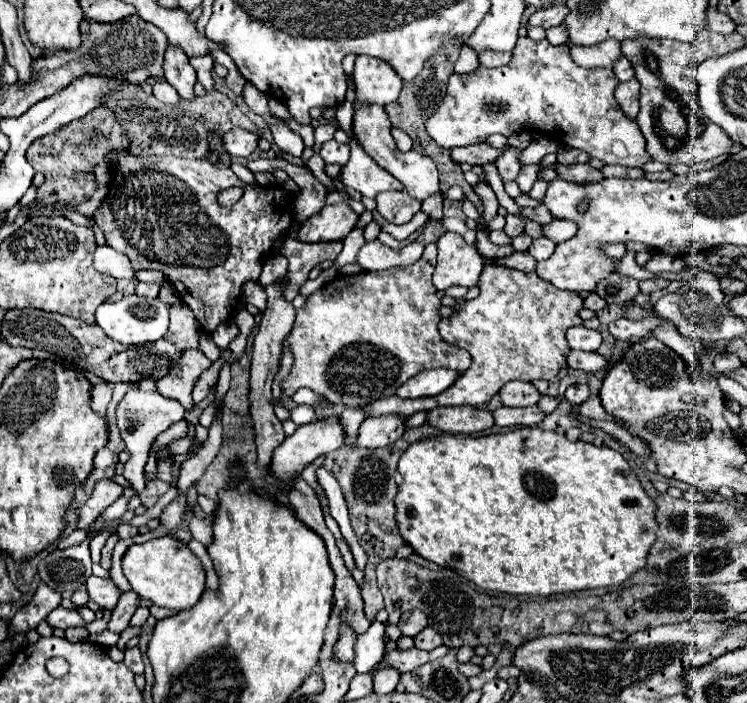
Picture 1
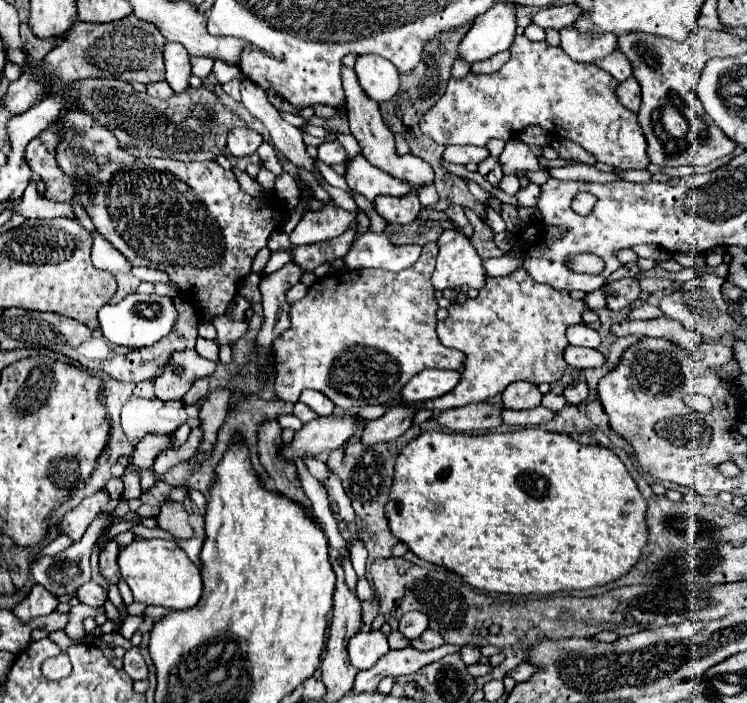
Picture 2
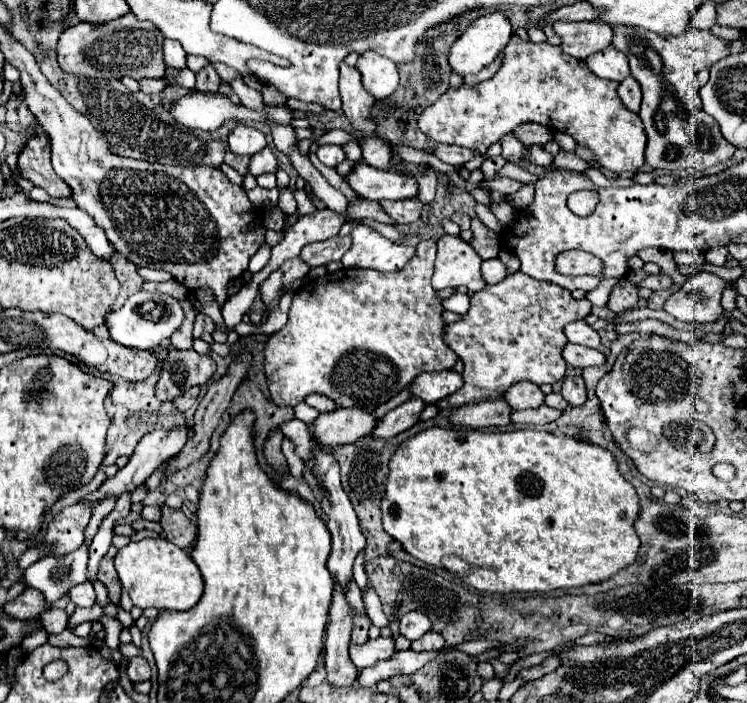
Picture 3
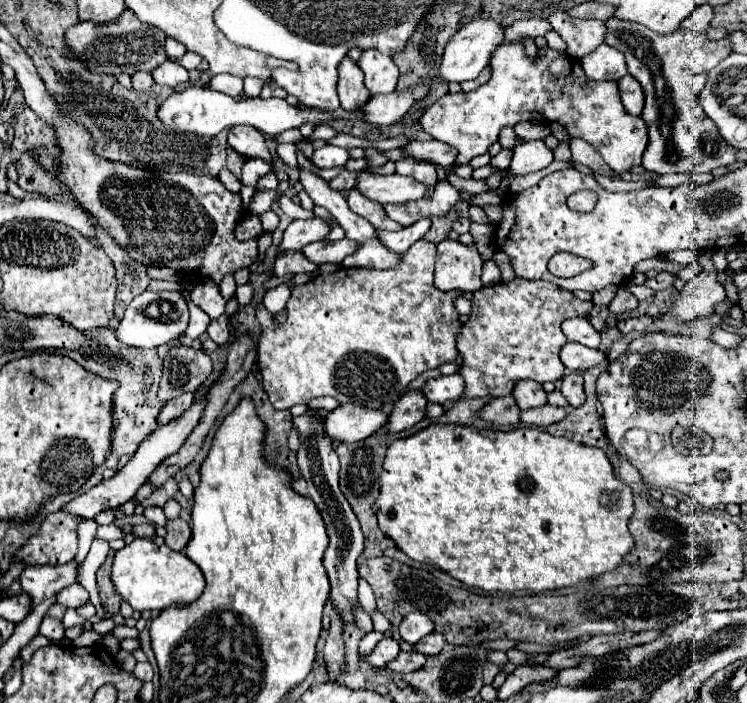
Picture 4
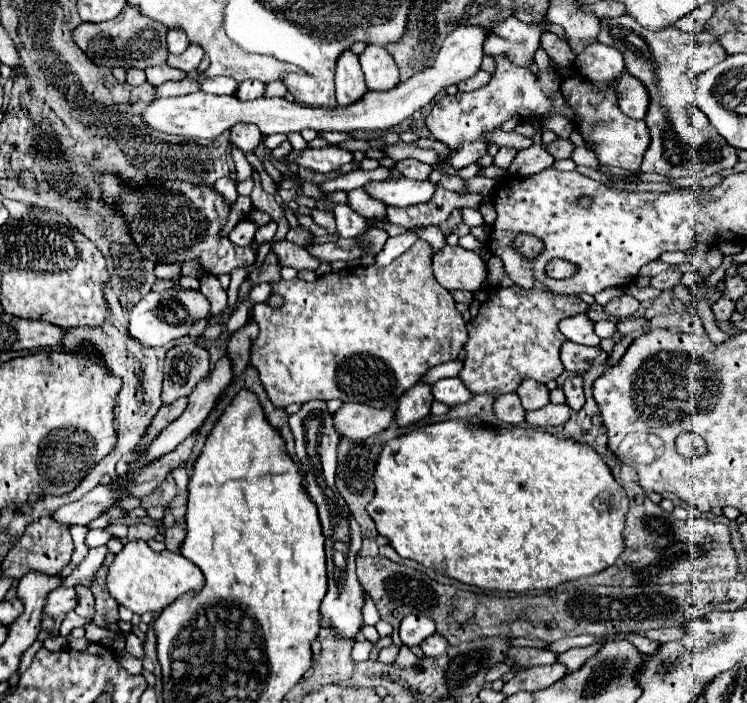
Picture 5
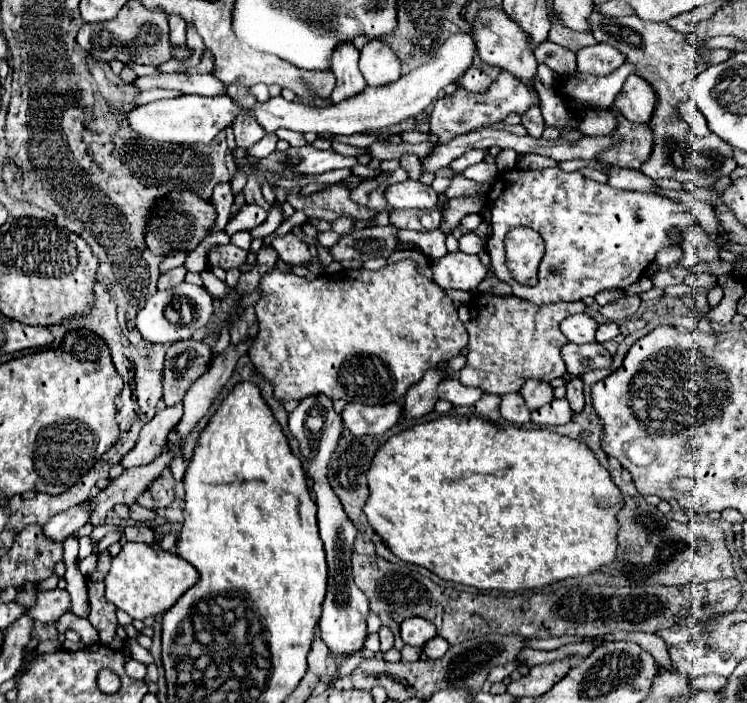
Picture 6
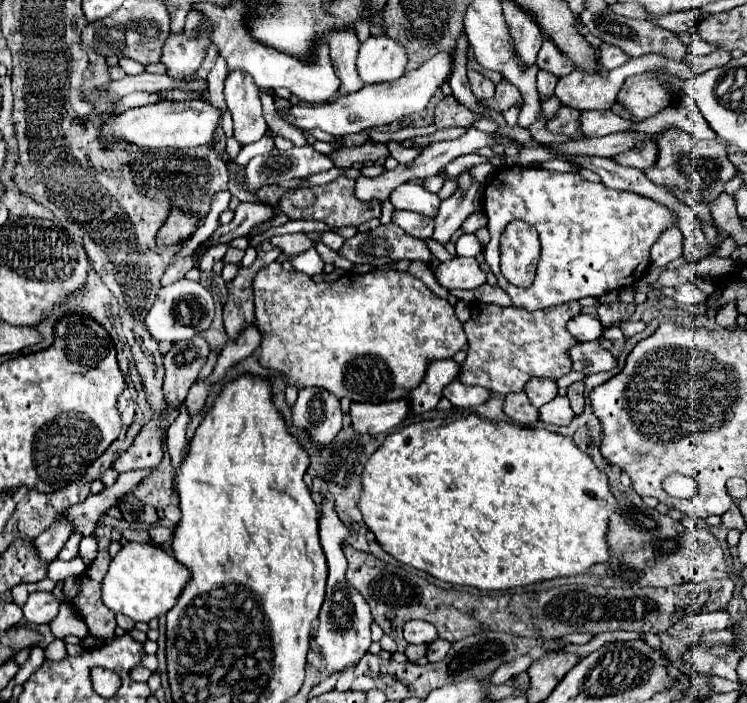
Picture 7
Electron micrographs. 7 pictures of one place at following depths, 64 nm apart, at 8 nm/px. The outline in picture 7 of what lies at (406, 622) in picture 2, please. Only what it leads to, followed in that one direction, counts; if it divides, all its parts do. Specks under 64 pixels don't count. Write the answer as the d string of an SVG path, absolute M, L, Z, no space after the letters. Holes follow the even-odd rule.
M410 620L404 626L404 638L408 644L430 644L436 636L436 628L424 620Z

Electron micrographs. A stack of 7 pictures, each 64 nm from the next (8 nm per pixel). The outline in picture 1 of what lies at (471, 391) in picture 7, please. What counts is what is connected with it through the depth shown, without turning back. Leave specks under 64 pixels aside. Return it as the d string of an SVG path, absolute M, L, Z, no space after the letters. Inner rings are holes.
M434 368L428 372L418 372L412 380L402 384L396 392L400 398L424 398L424 396L438 396L440 392L448 390L456 382L458 374L448 372L446 368Z

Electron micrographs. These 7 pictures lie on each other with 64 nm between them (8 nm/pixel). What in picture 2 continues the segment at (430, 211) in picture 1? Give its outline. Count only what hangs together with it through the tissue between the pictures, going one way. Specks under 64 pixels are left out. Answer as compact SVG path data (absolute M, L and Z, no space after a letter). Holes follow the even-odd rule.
M428 184L426 188L418 188L416 194L418 194L418 200L422 206L434 206L438 202L438 194L436 194L434 184Z

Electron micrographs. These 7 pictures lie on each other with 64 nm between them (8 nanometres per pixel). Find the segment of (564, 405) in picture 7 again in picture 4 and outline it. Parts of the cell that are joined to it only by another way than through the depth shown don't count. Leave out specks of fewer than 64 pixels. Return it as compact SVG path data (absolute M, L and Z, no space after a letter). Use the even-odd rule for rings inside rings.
M542 406L542 408L536 408L536 410L526 410L522 412L520 420L528 426L550 426L550 424L556 424L560 420L564 420L568 416L568 410L566 408L560 408L560 406Z

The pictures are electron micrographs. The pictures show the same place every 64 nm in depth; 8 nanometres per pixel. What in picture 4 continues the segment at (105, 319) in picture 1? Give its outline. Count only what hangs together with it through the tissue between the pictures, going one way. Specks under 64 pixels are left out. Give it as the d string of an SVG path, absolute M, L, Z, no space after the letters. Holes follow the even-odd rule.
M146 290L146 292L142 292L140 296L136 296L136 298L128 304L126 314L124 314L124 318L122 318L122 322L120 322L118 330L116 330L116 334L118 334L120 342L124 342L124 344L128 344L128 346L156 348L156 346L162 346L162 344L168 344L168 342L176 340L176 338L186 330L188 320L190 320L190 310L188 310L188 302L182 298L182 294L178 294L178 292L156 294L156 292ZM164 298L166 298L166 300L164 300ZM160 300L170 304L170 308L178 314L178 320L170 320L170 318L168 318L166 322L162 322L160 318L150 318L150 316L146 314L146 308L148 308L150 304L154 304L154 302L160 302Z

